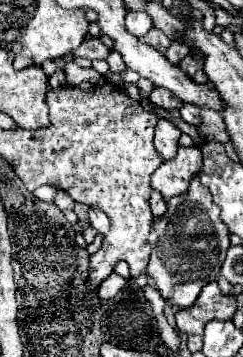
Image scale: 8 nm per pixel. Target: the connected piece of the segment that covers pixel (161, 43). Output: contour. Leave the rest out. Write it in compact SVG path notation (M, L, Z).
M154 28L154 30L150 30L150 34L146 34L146 36L142 36L140 38L144 44L148 44L148 46L152 46L152 48L156 48L158 52L166 52L166 48L170 46L170 38L164 34L164 32L160 32L158 28Z

